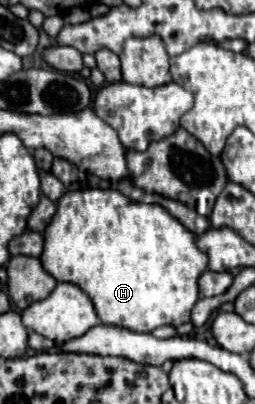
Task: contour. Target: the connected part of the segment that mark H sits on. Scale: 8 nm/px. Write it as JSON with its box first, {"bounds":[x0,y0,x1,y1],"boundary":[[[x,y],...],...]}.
{"bounds":[42,189,206,333],"boundary":[[[80,189],[66,191],[56,203],[56,217],[44,231],[42,267],[56,281],[78,285],[94,303],[104,325],[118,325],[138,333],[150,333],[156,327],[178,327],[190,321],[190,311],[198,301],[198,277],[206,271],[206,255],[196,247],[196,235],[190,233],[160,205],[136,203],[116,189]]]}

